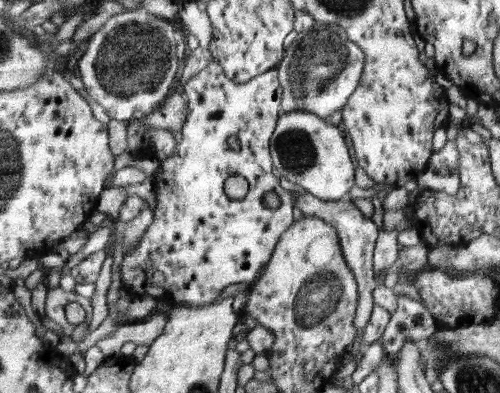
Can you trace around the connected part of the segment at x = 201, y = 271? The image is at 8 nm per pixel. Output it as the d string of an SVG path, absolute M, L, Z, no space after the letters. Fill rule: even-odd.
M213 60L213 62L211 62L207 68L204 68L197 76L194 76L191 80L184 83L184 94L189 96L191 112L181 130L181 142L175 145L172 155L159 164L159 167L152 177L154 190L156 192L156 208L154 209L155 222L147 228L147 232L145 232L145 236L141 238L137 250L135 250L135 252L131 250L129 254L123 256L121 278L122 286L127 288L127 290L136 292L137 294L148 295L166 293L169 294L169 298L176 304L190 303L196 306L208 305L215 302L215 300L221 296L221 292L223 292L227 286L231 286L231 284L247 283L252 287L253 284L259 280L259 272L261 272L261 269L267 267L267 264L269 264L273 254L276 252L277 244L280 243L284 233L294 224L295 220L295 216L293 216L293 208L295 206L293 194L291 194L289 190L283 192L281 180L279 177L275 176L275 172L273 172L273 166L275 166L275 164L272 157L272 150L270 149L273 133L276 131L280 116L283 112L282 86L279 80L279 71L278 68L268 70L256 76L255 79L243 84L229 78L224 68L217 60ZM231 176L243 176L247 182L249 182L249 191L243 199L233 200L225 194L225 182L227 182L227 178L231 178ZM273 191L277 191L282 200L281 208L277 210L271 210L271 208L265 207L265 203L263 203L263 196L265 196L267 192Z

